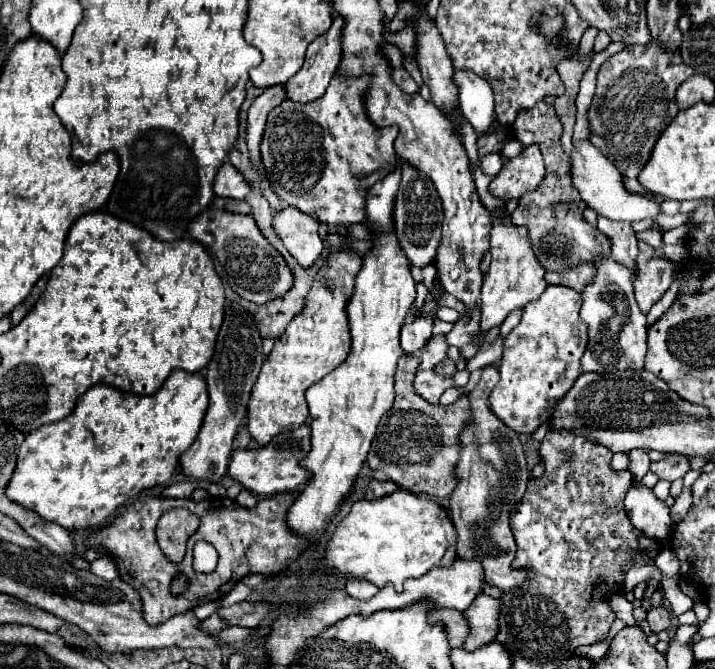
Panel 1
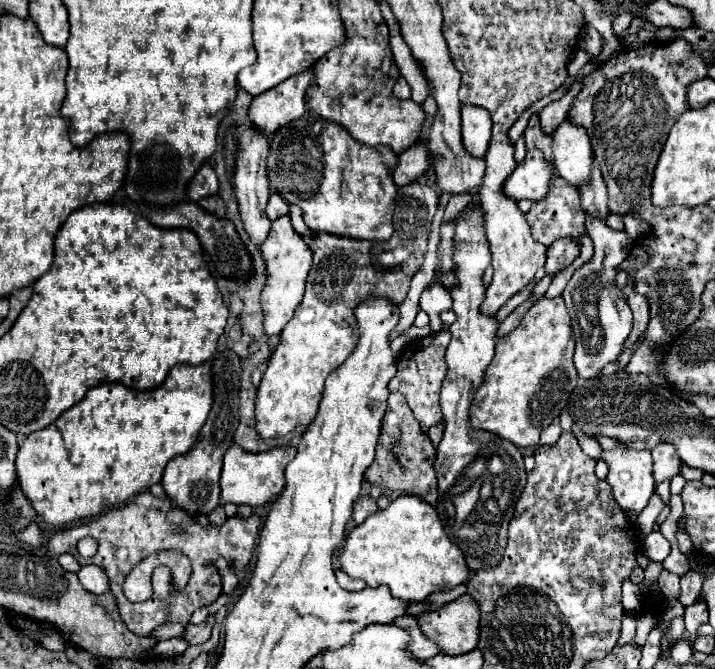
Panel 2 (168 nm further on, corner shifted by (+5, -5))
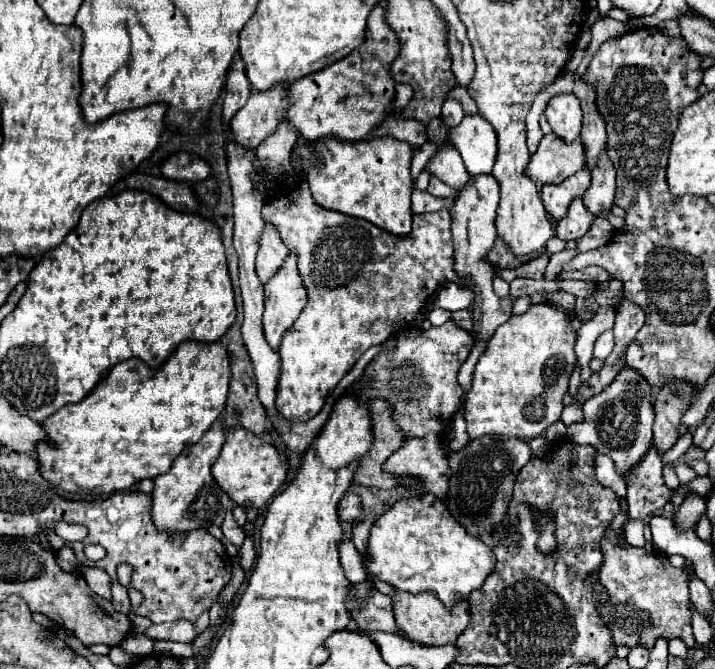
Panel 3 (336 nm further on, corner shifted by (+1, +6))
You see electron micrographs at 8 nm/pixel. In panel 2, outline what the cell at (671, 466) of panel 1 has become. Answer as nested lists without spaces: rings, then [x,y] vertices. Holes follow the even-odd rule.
[[[657,444],[651,454],[653,454],[653,478],[655,478],[655,482],[671,480],[681,472],[683,462],[671,444]]]

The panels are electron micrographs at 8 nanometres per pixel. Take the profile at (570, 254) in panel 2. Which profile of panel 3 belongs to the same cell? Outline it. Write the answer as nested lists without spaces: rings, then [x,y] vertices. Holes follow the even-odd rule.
[[[573,199],[571,207],[567,211],[567,215],[557,223],[555,231],[563,241],[571,241],[571,239],[579,239],[589,231],[591,221],[595,219],[595,215],[587,213],[587,207],[583,205],[581,199]]]

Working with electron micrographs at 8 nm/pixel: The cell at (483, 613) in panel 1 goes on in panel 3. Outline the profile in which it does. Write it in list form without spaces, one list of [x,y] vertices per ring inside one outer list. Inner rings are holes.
[[[395,589],[393,593],[393,613],[397,621],[397,631],[403,633],[409,641],[421,643],[421,645],[447,645],[461,635],[461,631],[469,623],[469,611],[465,609],[465,601],[461,605],[455,605],[451,611],[437,601],[437,595],[433,591],[423,593],[407,593]]]

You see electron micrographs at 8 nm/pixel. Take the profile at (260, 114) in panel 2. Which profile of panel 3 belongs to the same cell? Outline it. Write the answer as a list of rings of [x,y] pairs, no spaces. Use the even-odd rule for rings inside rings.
[[[287,85],[271,89],[269,93],[251,95],[245,107],[239,109],[229,123],[233,141],[247,151],[255,151],[257,145],[277,129],[287,107]]]

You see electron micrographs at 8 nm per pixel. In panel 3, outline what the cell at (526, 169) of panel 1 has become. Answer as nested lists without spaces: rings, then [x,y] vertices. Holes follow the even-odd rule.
[[[549,133],[541,139],[537,153],[529,163],[529,177],[537,183],[563,183],[567,177],[585,169],[585,147],[581,137],[571,143],[565,143],[555,133]]]

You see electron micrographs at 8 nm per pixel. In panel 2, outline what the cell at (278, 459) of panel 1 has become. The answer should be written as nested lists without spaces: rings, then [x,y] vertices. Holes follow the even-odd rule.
[[[233,444],[223,458],[223,472],[221,472],[221,498],[233,504],[249,504],[249,506],[263,506],[271,502],[271,498],[279,496],[285,488],[285,466],[295,456],[295,446],[273,448],[267,452],[245,452],[237,444]]]

